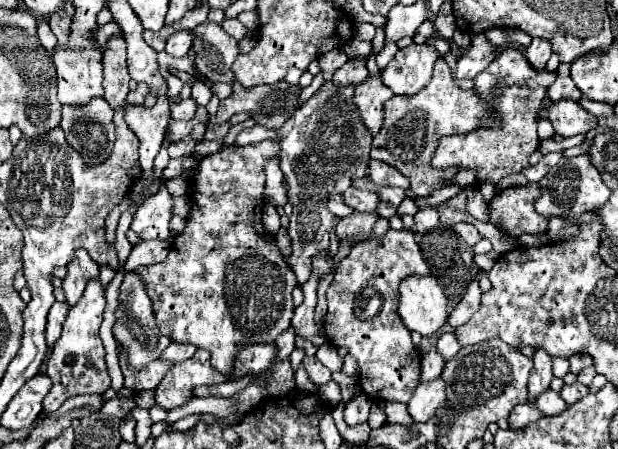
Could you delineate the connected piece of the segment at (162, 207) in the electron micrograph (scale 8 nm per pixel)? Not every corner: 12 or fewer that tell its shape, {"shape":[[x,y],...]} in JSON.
{"shape":[[160,181],[134,213],[132,231],[142,241],[172,237],[174,197]]}

